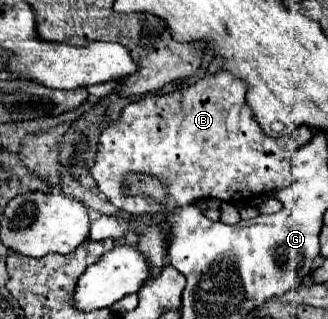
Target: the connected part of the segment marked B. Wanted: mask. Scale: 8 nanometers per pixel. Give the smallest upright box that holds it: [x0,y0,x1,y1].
[92,71,312,215]

